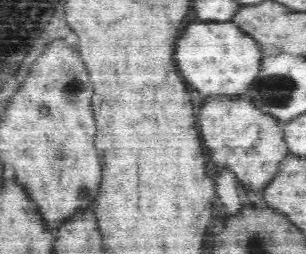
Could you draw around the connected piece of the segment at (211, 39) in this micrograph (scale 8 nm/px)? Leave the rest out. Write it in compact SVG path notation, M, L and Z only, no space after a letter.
M199 22L185 28L177 40L175 62L183 78L205 96L245 95L259 74L263 54L253 38L247 38L231 22Z

